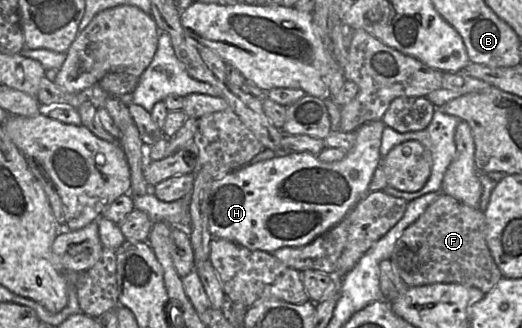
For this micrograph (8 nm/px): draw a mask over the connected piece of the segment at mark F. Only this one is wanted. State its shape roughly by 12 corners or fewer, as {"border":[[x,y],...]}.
{"border":[[442,192],[397,240],[409,286],[485,295],[502,274],[484,211]]}

